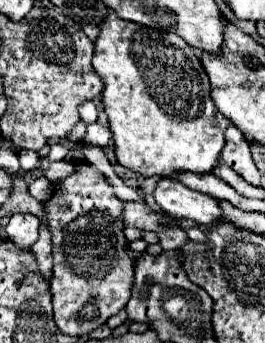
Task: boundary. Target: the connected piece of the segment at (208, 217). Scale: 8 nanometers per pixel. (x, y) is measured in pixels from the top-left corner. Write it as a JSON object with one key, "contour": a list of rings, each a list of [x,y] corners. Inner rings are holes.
{"contour":[[[159,180],[155,190],[155,202],[171,218],[187,218],[199,226],[211,226],[223,220],[219,200],[187,188],[179,180]]]}

